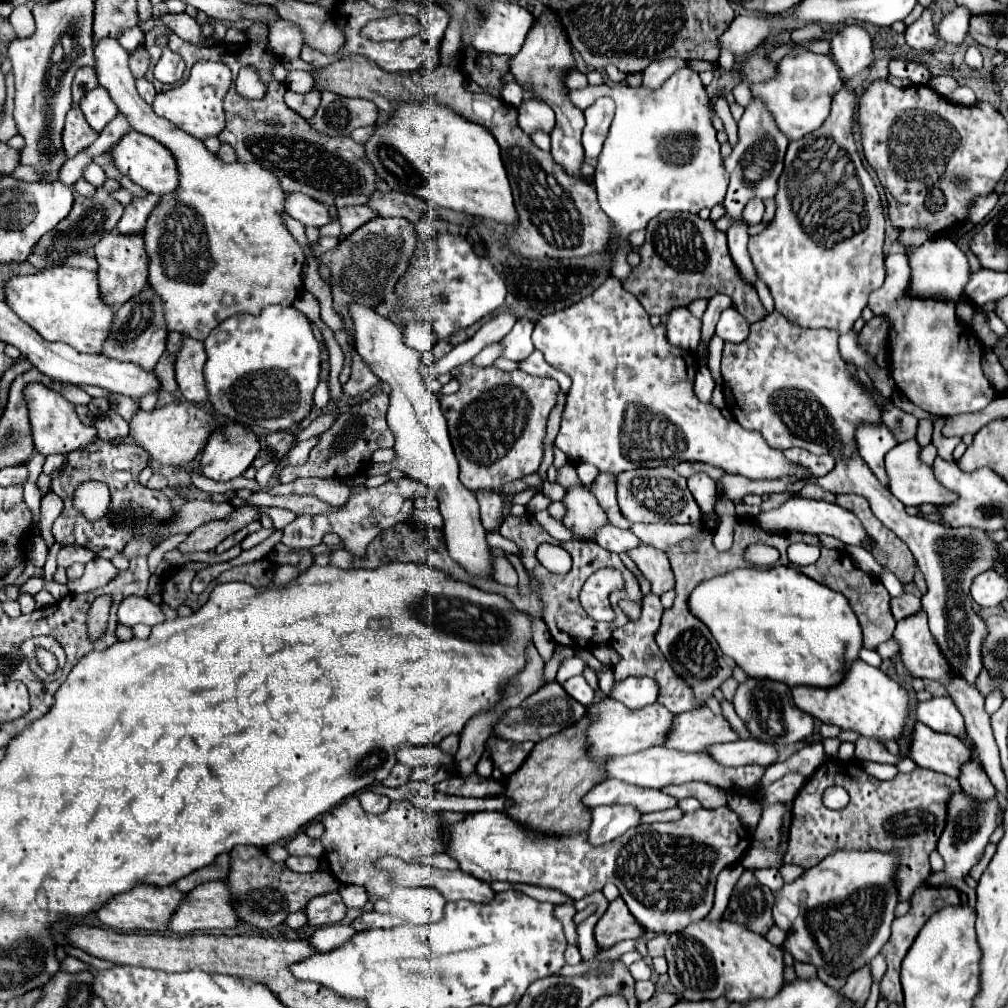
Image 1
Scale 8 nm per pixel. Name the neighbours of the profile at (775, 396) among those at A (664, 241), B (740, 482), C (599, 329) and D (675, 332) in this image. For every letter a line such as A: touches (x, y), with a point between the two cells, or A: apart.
A: touches (759, 319)
B: apart
C: touches (759, 432)
D: apart

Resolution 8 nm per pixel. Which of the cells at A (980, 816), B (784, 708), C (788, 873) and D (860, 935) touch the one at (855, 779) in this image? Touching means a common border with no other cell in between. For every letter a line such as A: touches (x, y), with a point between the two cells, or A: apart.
A: touches (946, 817)
B: apart
C: touches (794, 864)
D: touches (867, 850)

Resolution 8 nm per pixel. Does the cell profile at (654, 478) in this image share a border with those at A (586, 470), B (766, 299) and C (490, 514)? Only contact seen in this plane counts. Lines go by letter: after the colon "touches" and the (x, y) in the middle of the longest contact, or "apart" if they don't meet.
A: apart
B: apart
C: apart

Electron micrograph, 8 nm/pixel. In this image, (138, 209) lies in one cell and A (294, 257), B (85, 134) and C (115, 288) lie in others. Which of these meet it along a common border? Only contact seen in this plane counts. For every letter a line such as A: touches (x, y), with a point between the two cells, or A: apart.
A: touches (151, 213)
B: apart
C: touches (128, 233)

